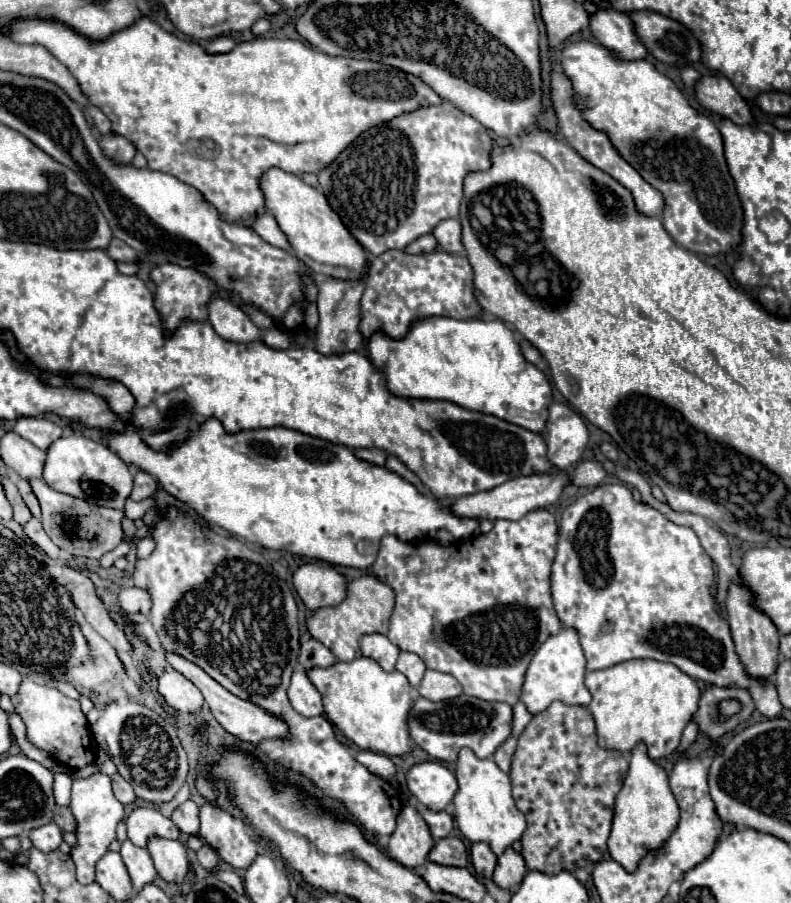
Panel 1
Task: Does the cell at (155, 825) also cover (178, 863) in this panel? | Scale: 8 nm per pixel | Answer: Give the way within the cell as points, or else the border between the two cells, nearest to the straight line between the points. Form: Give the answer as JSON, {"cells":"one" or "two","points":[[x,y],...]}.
{"cells":"two","points":[[147,848],[149,840],[151,838],[178,840]]}

